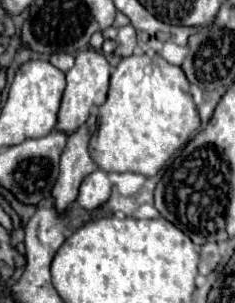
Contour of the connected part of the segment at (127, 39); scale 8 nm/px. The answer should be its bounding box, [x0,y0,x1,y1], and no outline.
[115,25,137,57]

